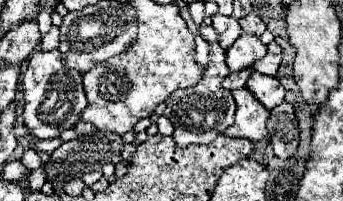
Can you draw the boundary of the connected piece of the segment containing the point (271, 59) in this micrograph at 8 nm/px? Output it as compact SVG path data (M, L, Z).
M272 41L268 45L268 55L262 57L258 63L254 63L254 71L262 73L262 75L276 75L280 63L282 63L282 49L278 43Z

